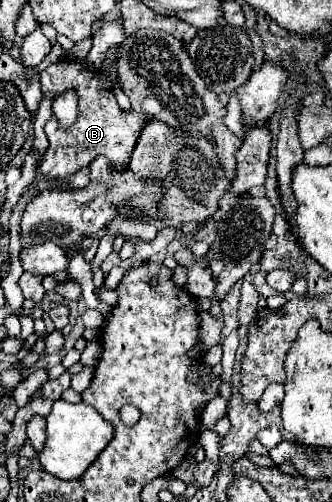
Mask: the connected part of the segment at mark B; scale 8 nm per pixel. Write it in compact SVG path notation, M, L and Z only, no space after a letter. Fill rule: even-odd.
M68 57L52 63L48 69L40 73L40 83L44 93L62 93L68 87L76 87L78 91L78 109L80 117L74 123L70 131L62 131L54 119L50 119L44 127L50 147L46 155L38 163L38 171L52 177L52 179L66 179L68 175L76 173L78 169L86 167L88 161L92 161L96 155L106 155L118 171L128 165L130 153L138 141L138 135L142 131L142 125L148 121L146 115L138 115L134 111L120 111L114 99L112 91L112 81L100 73L100 71L90 71L84 67L78 66L78 61L70 61Z

